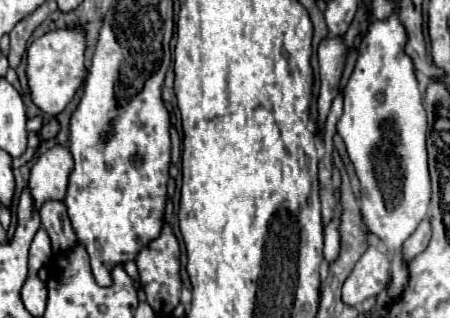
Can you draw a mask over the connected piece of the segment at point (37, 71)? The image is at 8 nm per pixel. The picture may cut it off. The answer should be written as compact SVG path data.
M56 30L44 34L28 46L28 84L30 96L38 108L48 114L58 114L72 100L84 76L84 32L82 30Z

